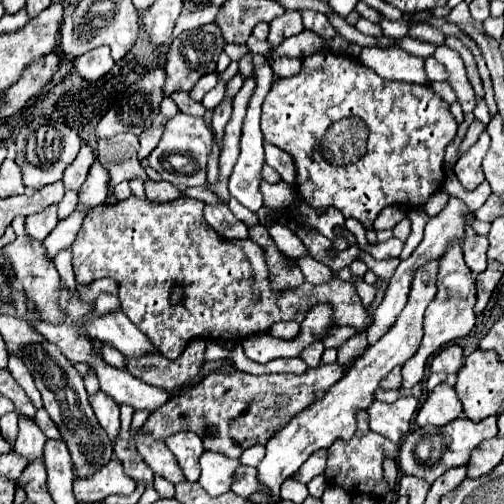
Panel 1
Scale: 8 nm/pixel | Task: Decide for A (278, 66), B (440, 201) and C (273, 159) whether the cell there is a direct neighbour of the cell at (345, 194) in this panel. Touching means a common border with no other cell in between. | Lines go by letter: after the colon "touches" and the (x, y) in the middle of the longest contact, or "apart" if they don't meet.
A: touches (293, 75)
B: touches (431, 196)
C: touches (289, 155)

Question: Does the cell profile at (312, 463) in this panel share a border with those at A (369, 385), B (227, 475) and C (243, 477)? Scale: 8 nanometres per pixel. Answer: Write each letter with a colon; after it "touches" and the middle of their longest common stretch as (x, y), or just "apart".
A: touches (307, 458)
B: apart
C: apart

